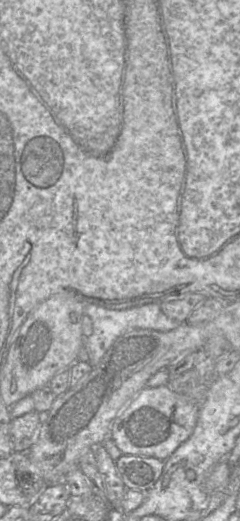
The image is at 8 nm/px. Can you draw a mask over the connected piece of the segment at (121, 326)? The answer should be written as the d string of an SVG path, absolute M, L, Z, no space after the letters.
M84 301L84 315L91 318L93 322L92 334L84 338L83 347L89 355L89 363L95 366L107 350L112 346L117 338L125 333L137 329L149 329L160 332L168 332L175 329L181 323L167 317L161 310L159 303L147 303L140 306L130 307L126 309L108 309L94 301Z

